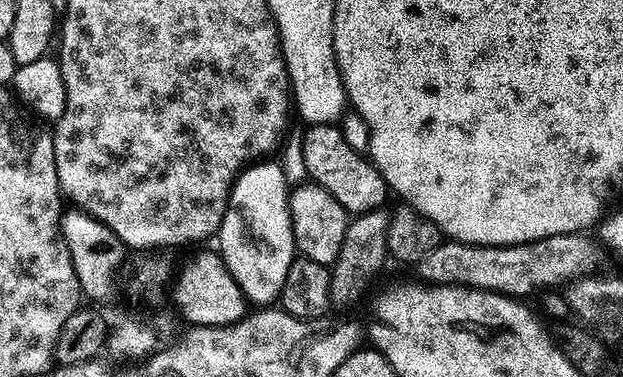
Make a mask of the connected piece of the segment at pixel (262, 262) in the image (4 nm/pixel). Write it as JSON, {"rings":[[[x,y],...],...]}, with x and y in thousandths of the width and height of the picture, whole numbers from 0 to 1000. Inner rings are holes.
{"rings":[[[425,419],[388,446],[380,459],[372,499],[368,501],[368,544],[361,552],[361,573],[355,581],[352,607],[352,629],[355,626],[352,676],[371,737],[377,737],[395,793],[409,812],[437,809],[449,788],[454,748],[461,748],[461,716],[467,716],[467,695],[474,687],[470,592],[464,565],[465,507],[467,485],[464,488],[456,451],[438,427],[438,419]]]}

